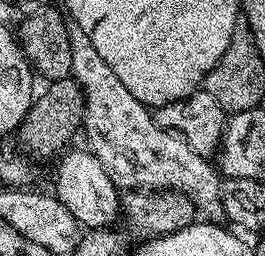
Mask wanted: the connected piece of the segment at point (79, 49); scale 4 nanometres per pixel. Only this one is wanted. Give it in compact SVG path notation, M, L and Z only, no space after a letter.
M70 23L72 79L85 95L83 137L88 151L99 158L103 170L119 190L172 190L182 192L197 207L198 213L210 221L224 217L221 202L223 180L218 169L206 157L200 156L177 132L159 126L154 113L119 78L115 70L103 62L99 50L83 34L83 26Z

